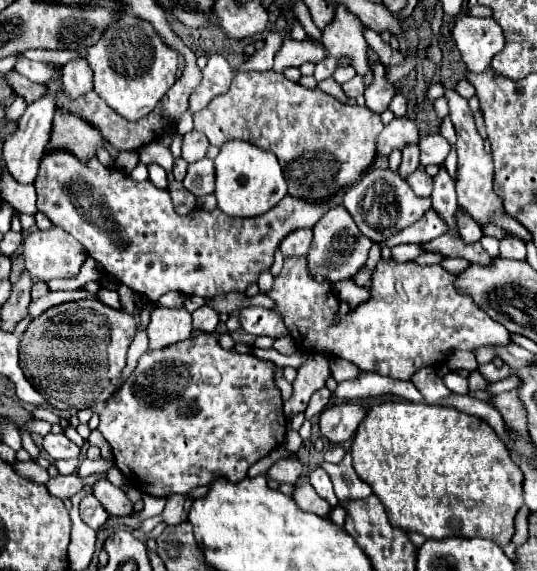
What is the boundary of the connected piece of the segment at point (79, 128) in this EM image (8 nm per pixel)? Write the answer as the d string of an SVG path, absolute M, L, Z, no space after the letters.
M54 115L54 135L48 143L50 147L70 147L74 155L90 159L96 155L96 147L104 147L102 135L94 131L88 123L82 123L74 115Z

